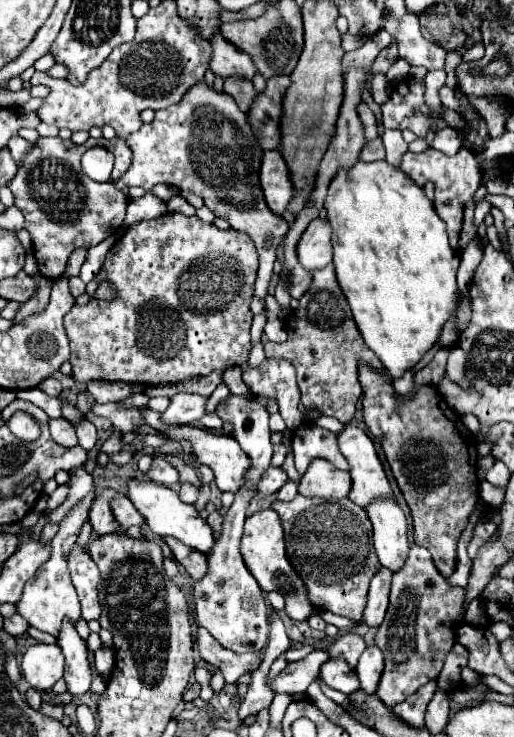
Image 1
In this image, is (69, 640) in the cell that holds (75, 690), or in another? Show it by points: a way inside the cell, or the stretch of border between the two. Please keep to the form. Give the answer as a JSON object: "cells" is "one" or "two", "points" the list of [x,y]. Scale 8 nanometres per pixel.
{"cells":"one","points":[[79,657]]}

